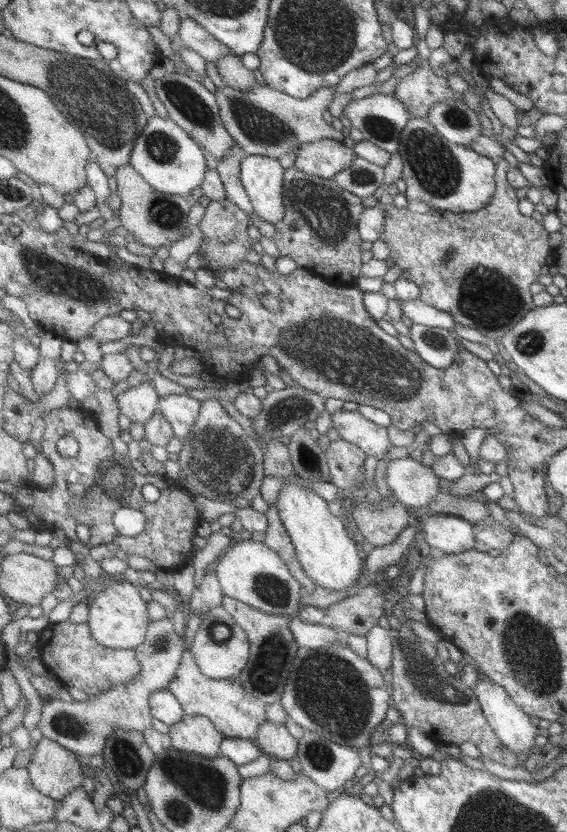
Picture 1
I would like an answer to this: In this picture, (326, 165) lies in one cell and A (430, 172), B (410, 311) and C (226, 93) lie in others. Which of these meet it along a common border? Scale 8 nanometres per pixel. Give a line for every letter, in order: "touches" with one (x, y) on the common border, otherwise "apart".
A: apart
B: apart
C: touches (318, 141)

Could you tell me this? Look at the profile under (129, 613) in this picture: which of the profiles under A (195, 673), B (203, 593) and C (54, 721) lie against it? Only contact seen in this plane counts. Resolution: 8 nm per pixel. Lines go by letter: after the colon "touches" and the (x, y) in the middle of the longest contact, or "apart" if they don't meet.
A: apart
B: apart
C: touches (145, 636)

